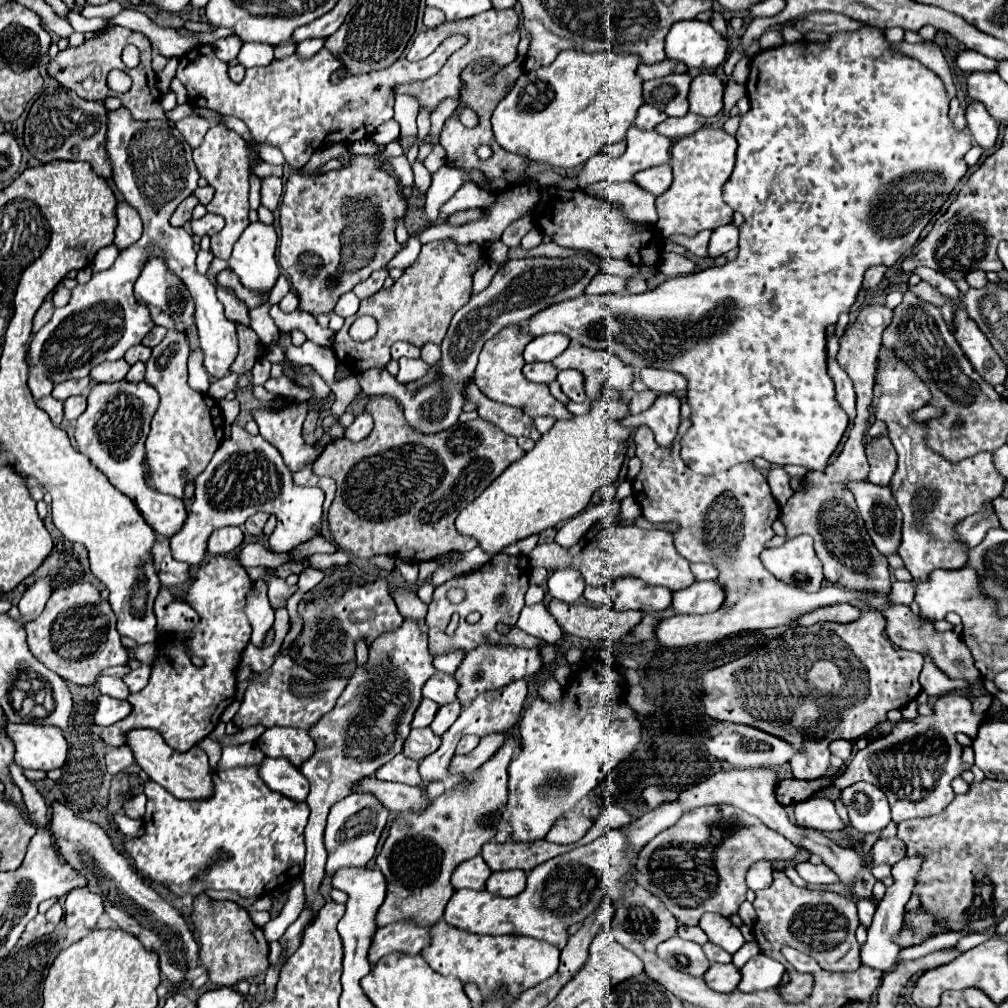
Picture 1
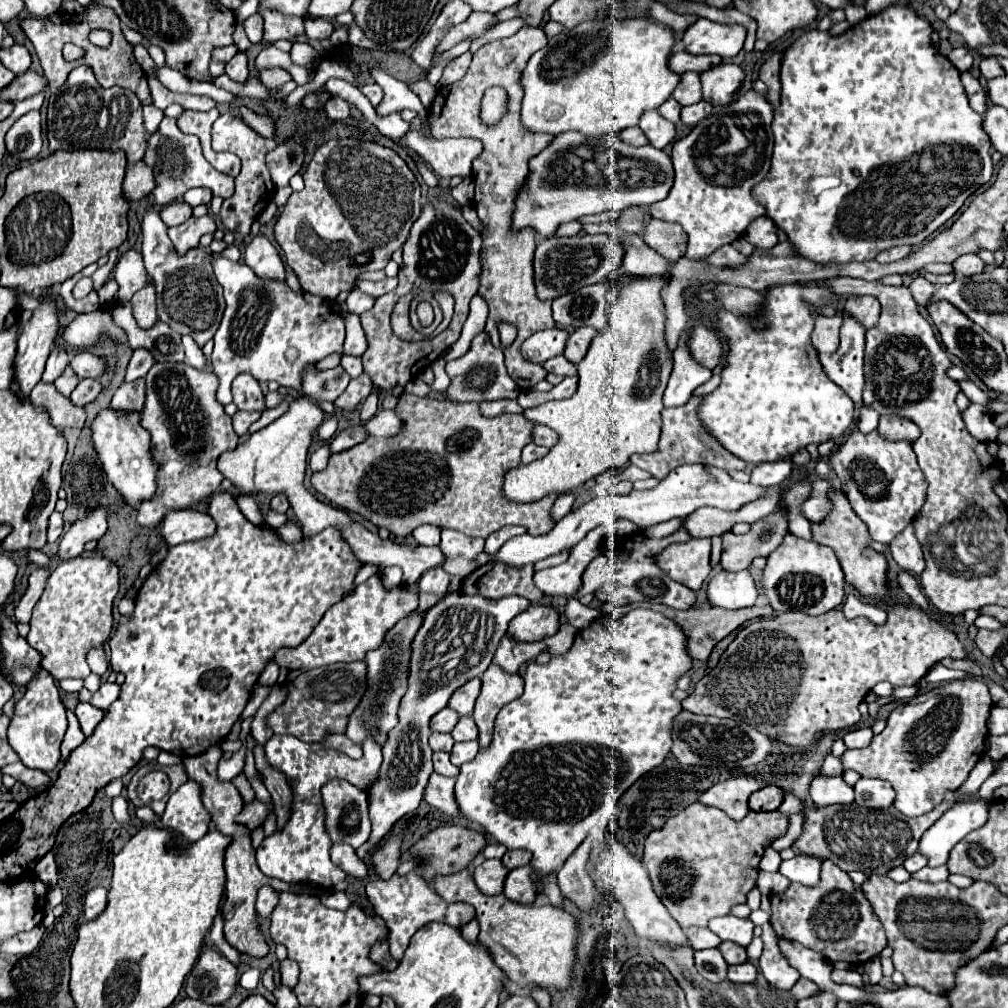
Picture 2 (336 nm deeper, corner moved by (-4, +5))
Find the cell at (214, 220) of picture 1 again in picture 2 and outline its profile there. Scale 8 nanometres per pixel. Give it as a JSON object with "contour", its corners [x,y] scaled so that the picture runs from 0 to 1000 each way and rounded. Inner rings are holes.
{"contour":[[[203,213],[203,215],[189,215],[184,221],[170,225],[168,235],[174,243],[174,249],[178,253],[184,253],[188,247],[193,247],[197,243],[197,237],[203,231],[211,229],[213,229],[213,217],[209,213]]]}

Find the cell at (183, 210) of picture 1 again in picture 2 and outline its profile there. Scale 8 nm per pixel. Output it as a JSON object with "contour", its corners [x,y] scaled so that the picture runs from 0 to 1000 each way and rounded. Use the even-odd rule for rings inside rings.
{"contour":[[[172,199],[172,201],[168,201],[168,203],[164,203],[162,207],[160,207],[160,217],[162,217],[162,221],[166,223],[166,225],[172,225],[172,223],[180,223],[180,221],[184,221],[188,215],[189,215],[189,205],[186,203],[186,201],[182,201],[182,199]]]}

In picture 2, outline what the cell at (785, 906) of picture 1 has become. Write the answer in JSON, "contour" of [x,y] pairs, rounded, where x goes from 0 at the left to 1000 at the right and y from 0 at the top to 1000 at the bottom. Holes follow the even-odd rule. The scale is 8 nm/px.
{"contour":[[[822,852],[816,854],[816,874],[809,880],[785,876],[777,886],[765,888],[765,918],[771,930],[791,934],[814,945],[824,955],[840,953],[844,957],[856,957],[880,939],[878,924],[870,908],[866,908],[858,886]]]}

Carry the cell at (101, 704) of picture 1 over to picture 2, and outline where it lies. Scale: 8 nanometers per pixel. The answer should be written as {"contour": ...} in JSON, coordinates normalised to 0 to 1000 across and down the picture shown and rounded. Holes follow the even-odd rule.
{"contour":[[[76,697],[74,709],[76,709],[76,713],[78,713],[78,721],[80,721],[82,729],[88,731],[88,729],[94,725],[94,721],[100,717],[100,713],[102,713],[104,707],[98,705],[98,703],[94,703],[94,701],[88,699],[88,697]]]}

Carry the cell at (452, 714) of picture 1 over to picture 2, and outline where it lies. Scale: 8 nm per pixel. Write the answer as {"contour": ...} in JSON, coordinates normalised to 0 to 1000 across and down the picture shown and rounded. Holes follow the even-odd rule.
{"contour":[[[463,709],[463,711],[455,713],[455,717],[453,717],[453,721],[449,723],[447,729],[449,729],[451,735],[469,735],[469,733],[473,733],[475,725],[473,725],[471,715]]]}

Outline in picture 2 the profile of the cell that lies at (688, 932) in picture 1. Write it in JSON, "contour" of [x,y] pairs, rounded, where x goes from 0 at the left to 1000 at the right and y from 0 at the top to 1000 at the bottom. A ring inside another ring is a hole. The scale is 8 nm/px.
{"contour":[[[686,920],[682,924],[682,932],[684,932],[684,936],[686,936],[686,939],[689,943],[709,941],[709,939],[713,939],[717,936],[709,926],[705,926],[703,922],[695,922],[695,920]]]}

